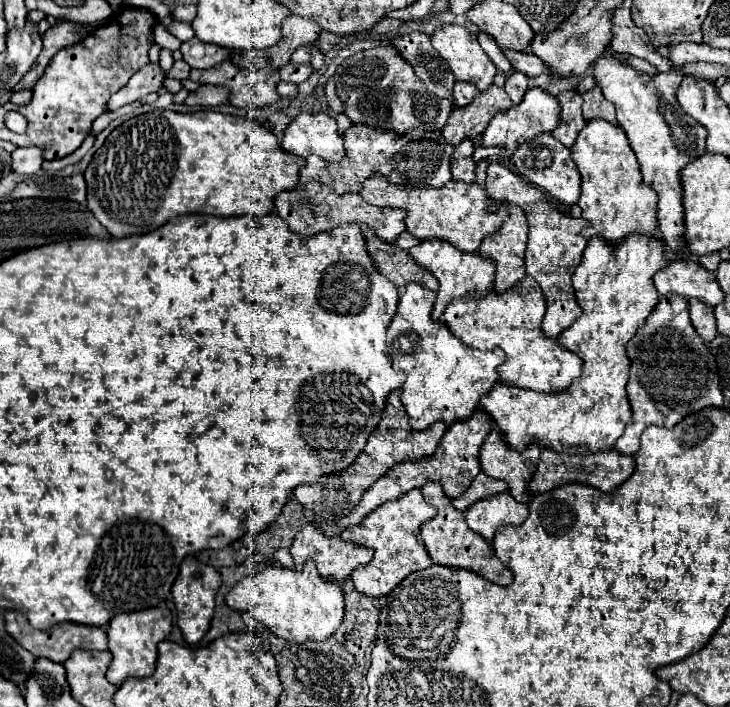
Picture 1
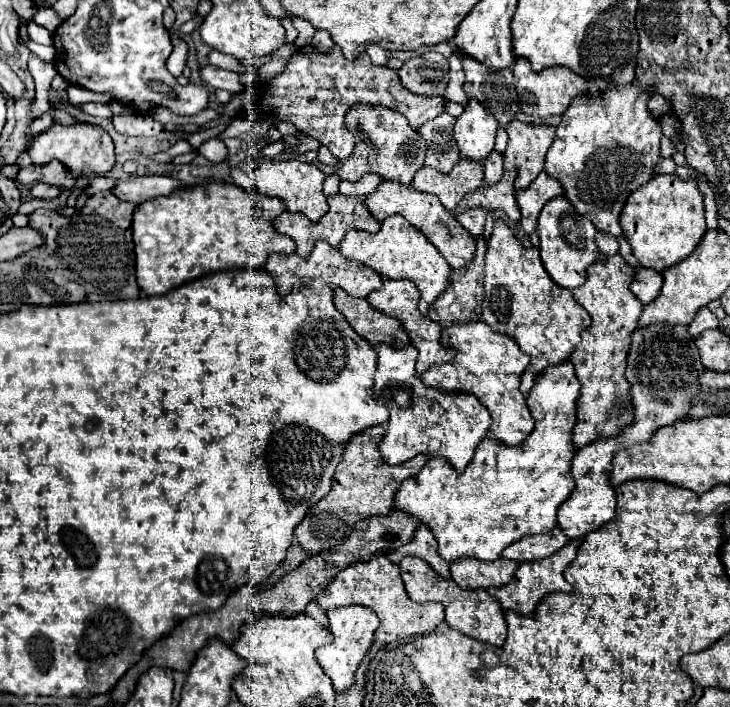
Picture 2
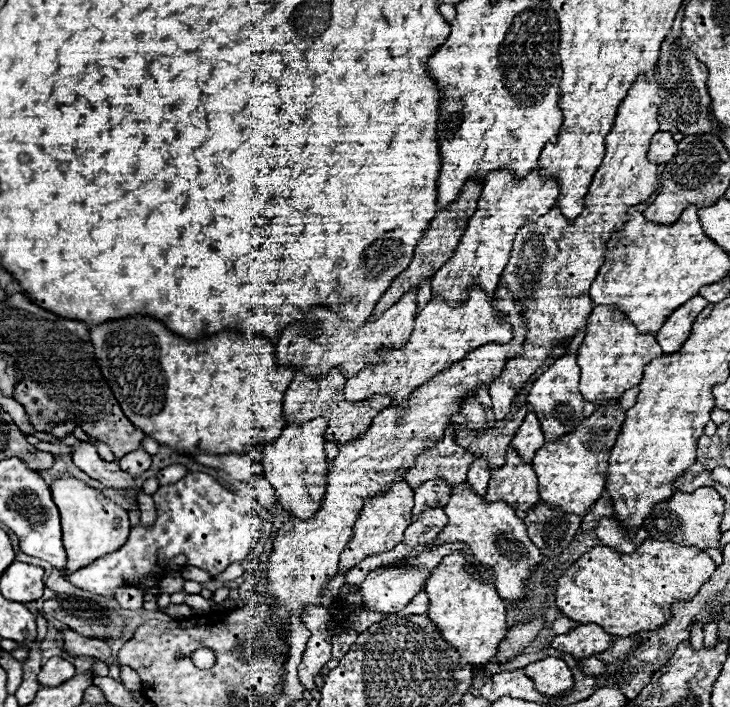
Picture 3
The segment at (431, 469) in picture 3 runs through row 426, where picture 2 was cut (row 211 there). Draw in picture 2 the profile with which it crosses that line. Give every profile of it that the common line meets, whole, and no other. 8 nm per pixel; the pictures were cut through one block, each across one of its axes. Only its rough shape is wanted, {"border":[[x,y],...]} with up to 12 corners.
{"border":[[460,158],[450,174],[420,168],[412,188],[452,212],[482,186],[482,162]]}

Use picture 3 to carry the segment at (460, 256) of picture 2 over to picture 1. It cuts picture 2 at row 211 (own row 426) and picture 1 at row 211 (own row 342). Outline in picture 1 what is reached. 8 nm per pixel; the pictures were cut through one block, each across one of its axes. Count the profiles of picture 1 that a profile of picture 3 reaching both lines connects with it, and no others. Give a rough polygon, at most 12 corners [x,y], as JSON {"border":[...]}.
{"border":[[520,206],[478,248],[496,264],[500,294],[526,276],[528,222]]}

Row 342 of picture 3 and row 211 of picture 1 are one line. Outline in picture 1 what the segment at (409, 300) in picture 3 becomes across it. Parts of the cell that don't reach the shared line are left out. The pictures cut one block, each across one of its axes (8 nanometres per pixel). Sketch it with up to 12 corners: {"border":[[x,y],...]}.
{"border":[[320,182],[280,192],[276,212],[292,232],[314,236],[358,222],[386,242],[404,210],[334,194]]}

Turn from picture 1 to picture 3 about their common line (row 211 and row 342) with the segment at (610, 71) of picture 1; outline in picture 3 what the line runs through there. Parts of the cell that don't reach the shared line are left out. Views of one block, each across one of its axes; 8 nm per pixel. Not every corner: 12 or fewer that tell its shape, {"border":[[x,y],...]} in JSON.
{"border":[[694,296],[656,332],[664,354],[674,354],[690,336],[692,322],[708,300]]}

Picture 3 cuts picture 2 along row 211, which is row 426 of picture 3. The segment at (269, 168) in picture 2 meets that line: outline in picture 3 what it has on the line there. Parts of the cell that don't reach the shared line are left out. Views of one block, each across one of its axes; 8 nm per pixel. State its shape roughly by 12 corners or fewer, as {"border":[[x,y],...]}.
{"border":[[328,418],[290,424],[258,446],[264,476],[292,516],[324,496]]}

